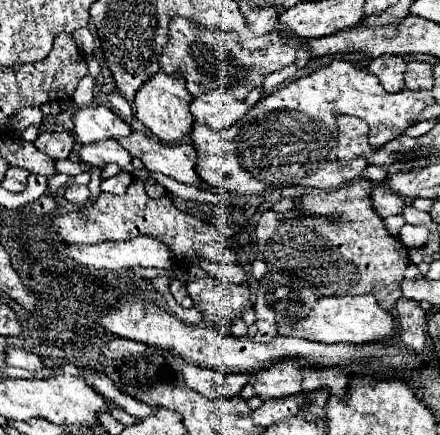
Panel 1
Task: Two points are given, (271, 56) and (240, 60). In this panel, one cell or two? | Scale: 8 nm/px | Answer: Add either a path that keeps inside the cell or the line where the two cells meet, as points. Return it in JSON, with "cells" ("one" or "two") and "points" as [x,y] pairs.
{"cells":"one","points":[[256,59]]}

